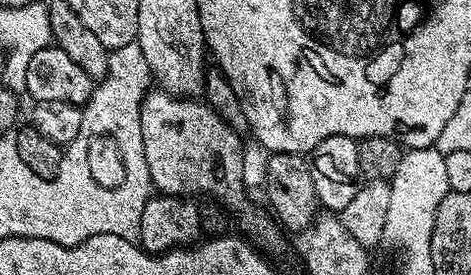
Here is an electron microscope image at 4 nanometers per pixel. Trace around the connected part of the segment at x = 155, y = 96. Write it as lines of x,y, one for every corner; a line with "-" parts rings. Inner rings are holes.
161,89
151,90
142,102
140,125
143,127
144,154
150,166
150,181
161,194
212,197
213,202
221,203
227,212
236,216
237,230
259,251
270,257
281,253
287,236
278,220
265,206
257,207
246,200
243,136
232,130
205,101
169,95

